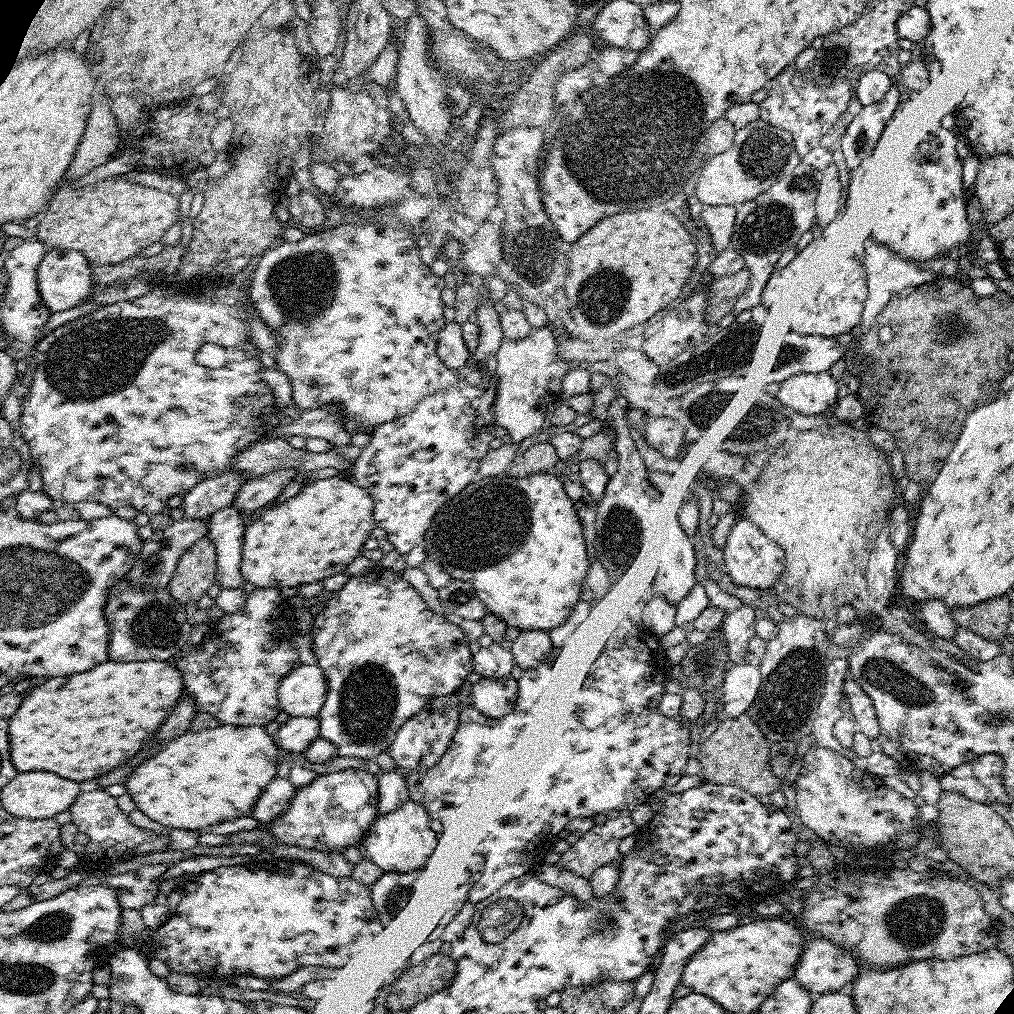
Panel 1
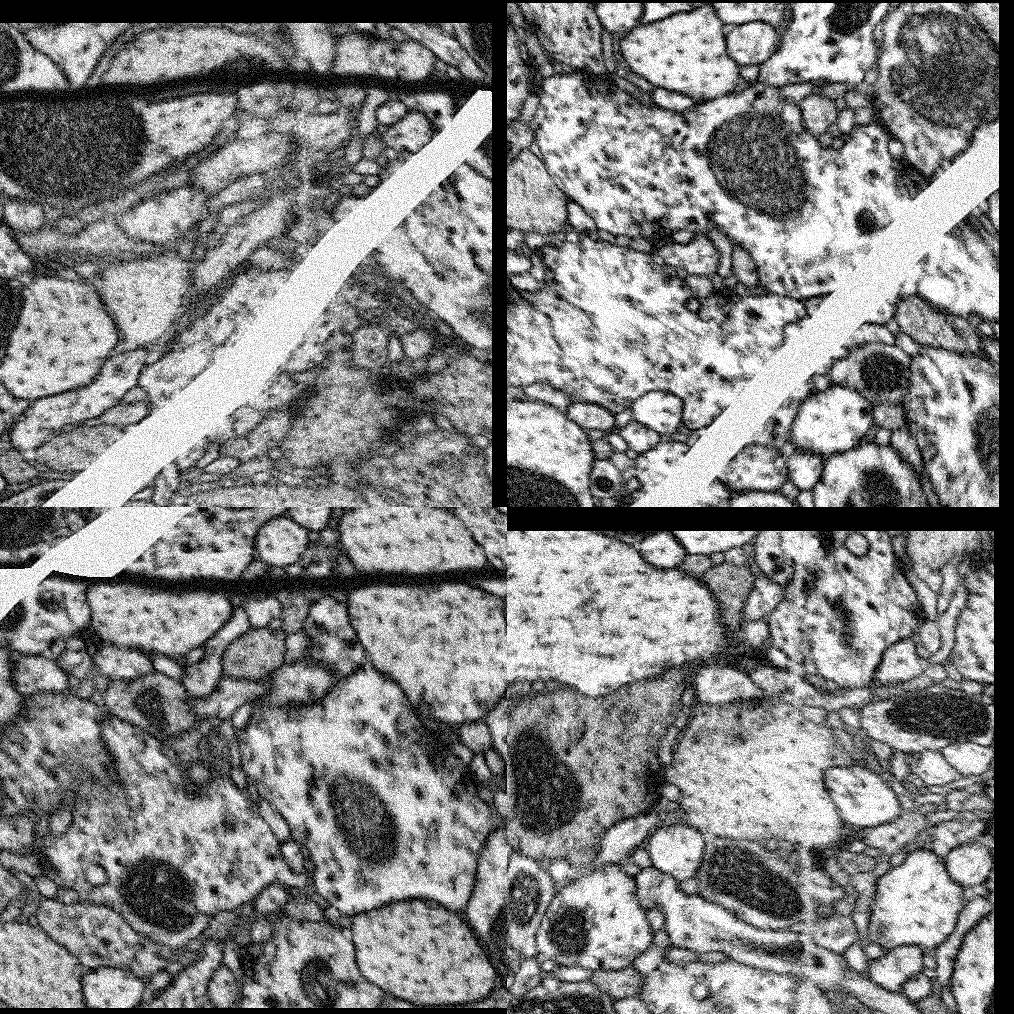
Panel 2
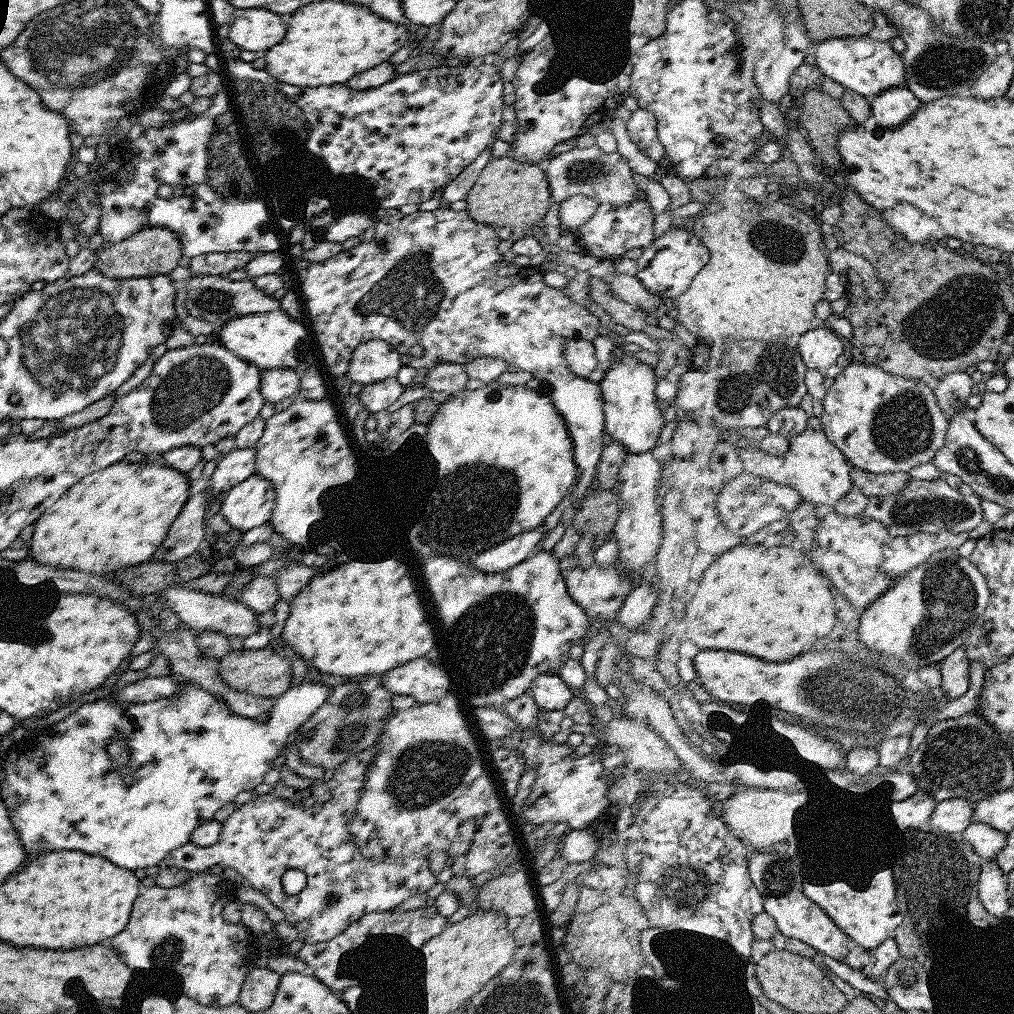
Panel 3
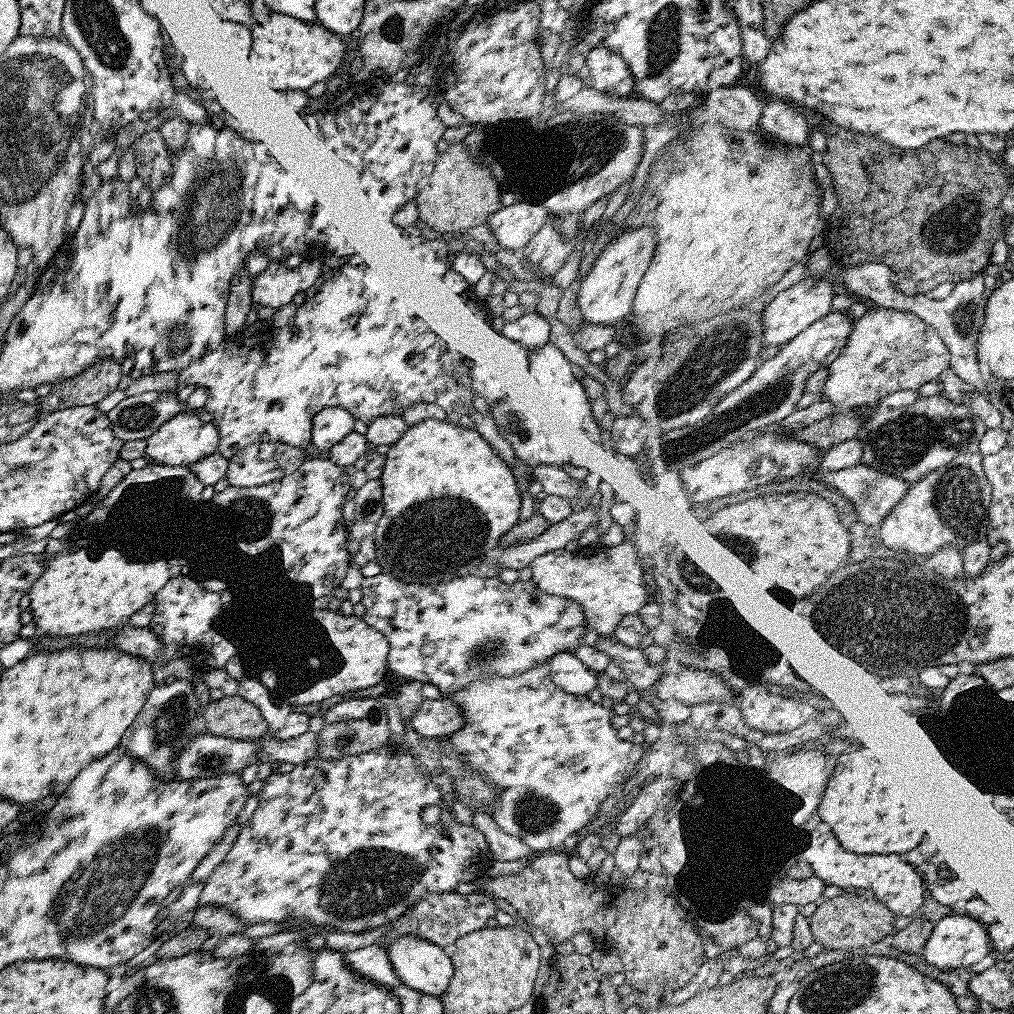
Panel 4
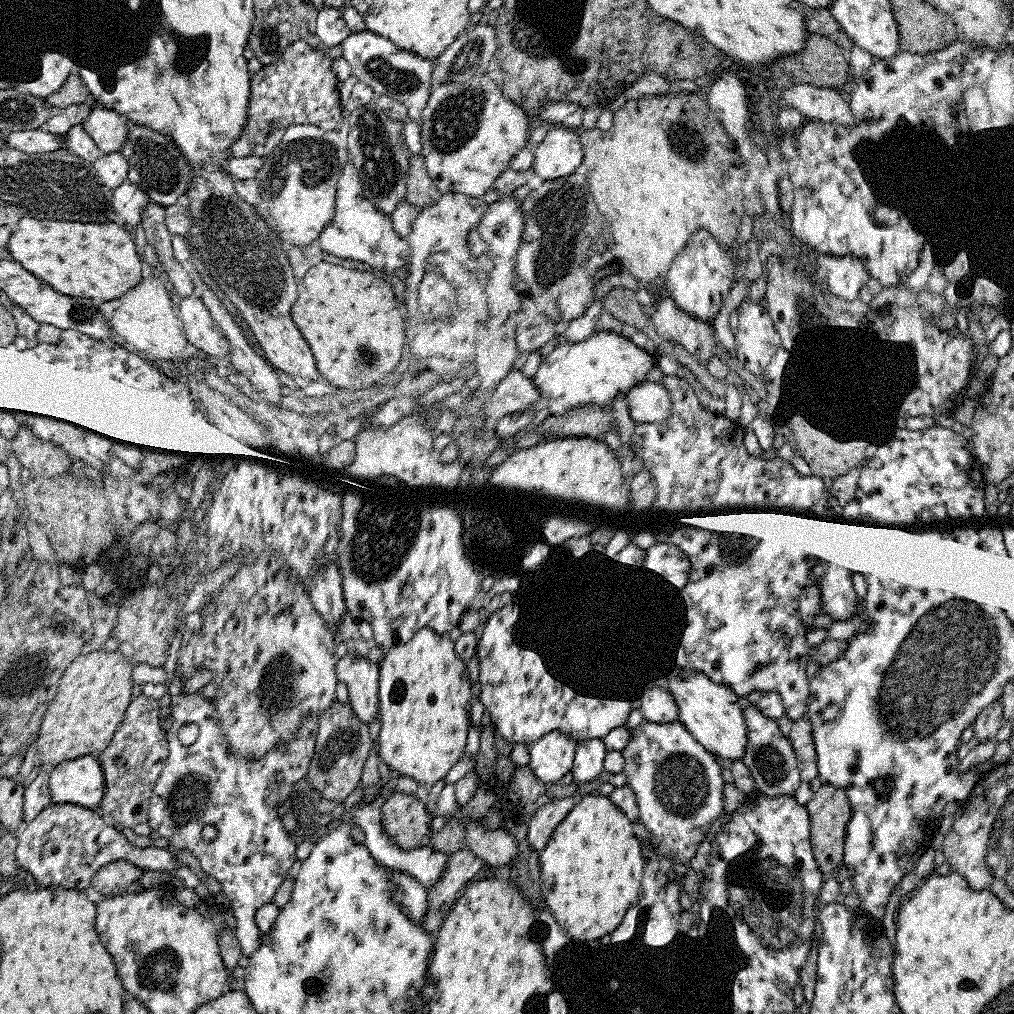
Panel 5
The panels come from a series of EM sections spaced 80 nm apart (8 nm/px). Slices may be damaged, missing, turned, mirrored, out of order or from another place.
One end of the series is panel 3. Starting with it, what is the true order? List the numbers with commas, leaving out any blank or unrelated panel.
3, 5, 2, 4, 1

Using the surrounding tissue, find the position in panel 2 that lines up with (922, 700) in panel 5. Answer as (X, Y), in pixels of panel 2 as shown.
(788, 184)

